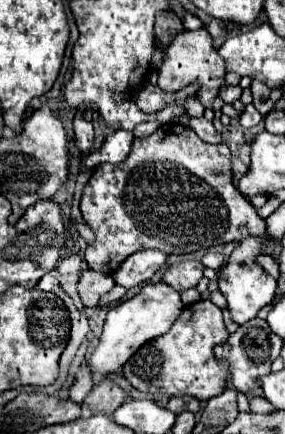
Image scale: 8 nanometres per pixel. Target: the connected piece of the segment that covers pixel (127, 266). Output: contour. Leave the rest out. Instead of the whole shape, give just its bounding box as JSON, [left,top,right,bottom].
[113,250,167,288]

